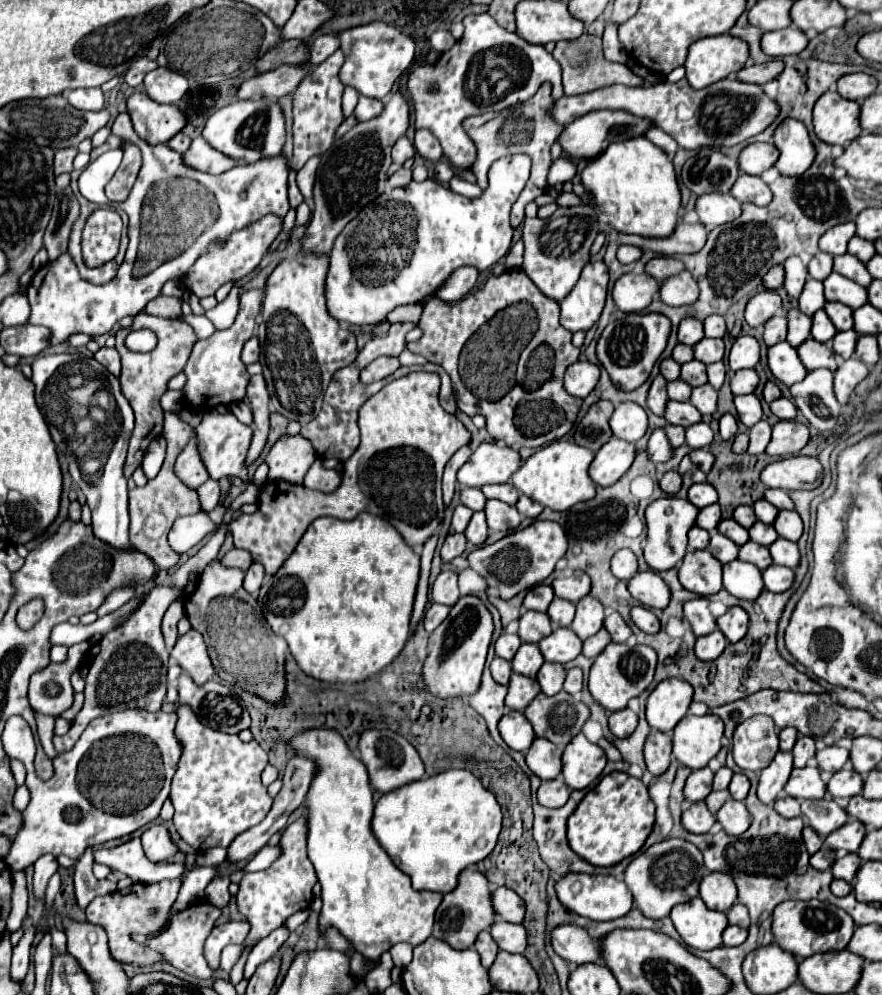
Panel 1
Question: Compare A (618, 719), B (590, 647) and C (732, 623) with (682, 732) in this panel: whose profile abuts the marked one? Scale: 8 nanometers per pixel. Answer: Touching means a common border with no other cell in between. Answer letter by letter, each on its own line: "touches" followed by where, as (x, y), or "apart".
A: apart
B: apart
C: apart

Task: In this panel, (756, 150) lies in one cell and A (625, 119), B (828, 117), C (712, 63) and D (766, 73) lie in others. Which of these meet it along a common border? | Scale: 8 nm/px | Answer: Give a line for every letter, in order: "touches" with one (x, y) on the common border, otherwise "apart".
A: apart
B: apart
C: apart
D: apart

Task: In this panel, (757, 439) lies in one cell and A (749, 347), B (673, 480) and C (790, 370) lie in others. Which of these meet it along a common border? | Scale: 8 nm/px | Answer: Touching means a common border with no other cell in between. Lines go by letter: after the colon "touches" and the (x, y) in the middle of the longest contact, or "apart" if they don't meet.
A: apart
B: apart
C: apart

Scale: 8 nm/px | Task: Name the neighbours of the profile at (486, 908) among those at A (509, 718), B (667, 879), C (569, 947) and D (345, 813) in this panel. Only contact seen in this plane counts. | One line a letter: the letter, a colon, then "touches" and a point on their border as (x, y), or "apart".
A: apart
B: apart
C: apart
D: touches (434, 914)

